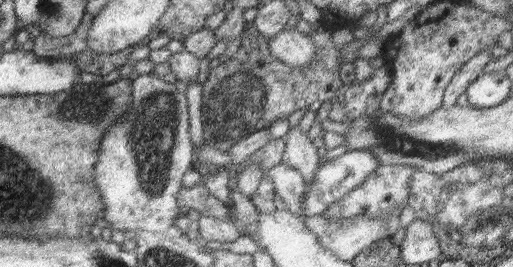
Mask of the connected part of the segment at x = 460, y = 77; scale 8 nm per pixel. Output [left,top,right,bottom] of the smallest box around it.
[441,50,491,108]

